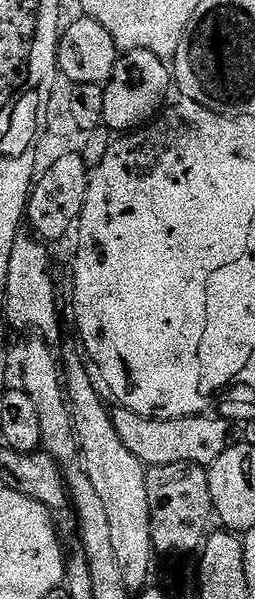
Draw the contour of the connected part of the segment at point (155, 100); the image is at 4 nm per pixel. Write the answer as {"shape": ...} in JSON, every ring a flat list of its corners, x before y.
{"shape":[[129,51,120,54,111,78,103,87,105,93,103,123,110,127,112,132,127,133,154,120,160,114,164,104,168,102,167,90,172,90,172,87,173,75,168,64,153,53]]}

